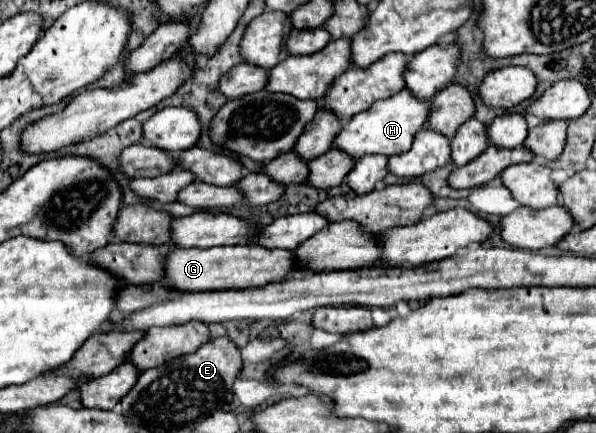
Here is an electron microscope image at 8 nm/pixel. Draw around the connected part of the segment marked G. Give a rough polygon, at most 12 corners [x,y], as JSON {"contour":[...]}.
{"contour":[[175,249],[179,291],[263,287],[297,269],[289,249]]}

